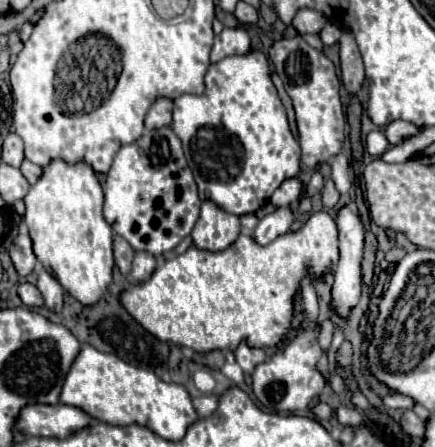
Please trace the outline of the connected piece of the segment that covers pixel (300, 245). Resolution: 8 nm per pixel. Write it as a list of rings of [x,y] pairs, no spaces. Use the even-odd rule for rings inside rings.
[[[315,212],[301,230],[283,234],[267,246],[259,246],[247,234],[241,234],[221,252],[191,246],[185,254],[161,264],[149,280],[123,290],[121,306],[161,342],[177,342],[195,352],[235,350],[243,338],[249,346],[257,348],[277,346],[289,332],[293,314],[291,298],[301,284],[305,266],[315,276],[333,268],[337,260],[335,220],[325,212]],[[159,272],[167,274],[167,280],[159,278]]]

